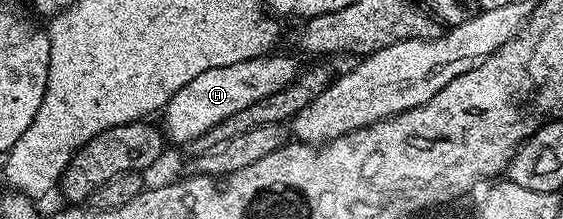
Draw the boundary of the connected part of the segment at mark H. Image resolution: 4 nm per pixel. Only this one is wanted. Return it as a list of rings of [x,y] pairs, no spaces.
[[[268,54],[258,56],[245,62],[237,62],[233,66],[217,66],[213,70],[205,70],[193,78],[193,82],[185,82],[177,94],[162,109],[162,131],[166,139],[175,144],[190,145],[191,141],[201,138],[213,126],[225,122],[225,118],[233,118],[237,110],[245,110],[245,106],[253,106],[253,102],[261,102],[261,98],[277,94],[288,88],[299,75],[300,65],[295,65],[291,56],[275,56]]]

